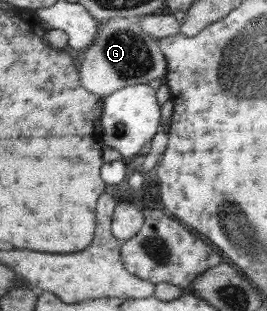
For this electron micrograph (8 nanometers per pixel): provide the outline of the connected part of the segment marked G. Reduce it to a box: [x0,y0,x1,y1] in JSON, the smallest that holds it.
[79,17,167,98]

